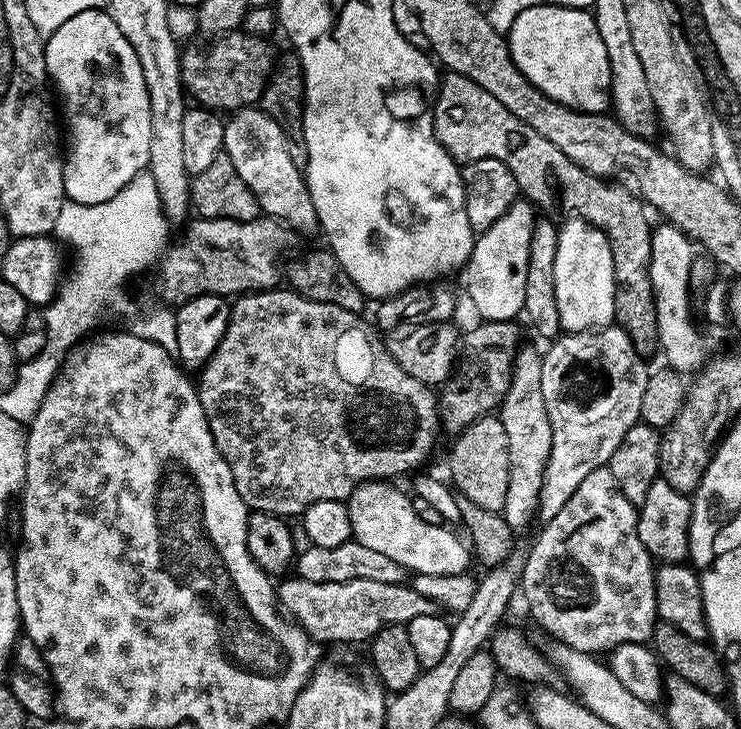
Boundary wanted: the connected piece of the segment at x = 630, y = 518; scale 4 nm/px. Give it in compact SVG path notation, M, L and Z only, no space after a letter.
M611 467L594 470L582 478L582 486L570 494L570 502L543 525L540 537L527 549L522 596L528 599L532 616L549 632L553 641L579 652L608 654L623 644L648 644L656 629L656 574L652 556L638 538L637 505L622 494Z

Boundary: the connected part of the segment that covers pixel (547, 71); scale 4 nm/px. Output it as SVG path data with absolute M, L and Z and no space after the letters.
M538 2L514 18L514 26L510 26L506 39L514 66L546 98L577 112L609 111L610 58L606 58L606 46L602 43L602 34L598 34L591 11L563 8L555 2Z

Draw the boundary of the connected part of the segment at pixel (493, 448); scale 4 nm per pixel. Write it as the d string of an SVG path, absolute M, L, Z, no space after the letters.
M499 415L481 416L473 424L464 427L464 431L455 437L452 449L448 452L448 472L452 475L451 483L460 496L470 498L474 506L482 506L482 510L503 513L506 506L506 486L510 486L510 454L506 442L506 430L502 426Z

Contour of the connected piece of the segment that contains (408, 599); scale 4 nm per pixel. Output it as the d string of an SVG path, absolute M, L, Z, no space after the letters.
M299 578L284 580L275 589L277 605L287 619L297 623L317 642L337 640L340 644L371 641L385 624L407 624L422 614L433 614L438 605L427 600L407 583L370 582L310 582Z

